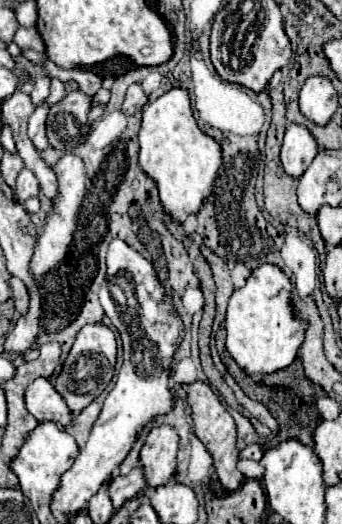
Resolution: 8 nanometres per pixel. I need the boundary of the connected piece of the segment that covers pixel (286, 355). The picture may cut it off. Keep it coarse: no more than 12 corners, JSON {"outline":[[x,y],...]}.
{"outline":[[258,266],[234,290],[226,350],[252,374],[288,368],[308,330],[292,282]]}

